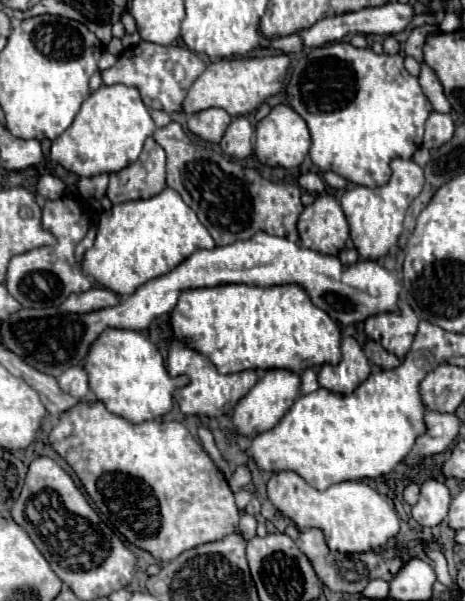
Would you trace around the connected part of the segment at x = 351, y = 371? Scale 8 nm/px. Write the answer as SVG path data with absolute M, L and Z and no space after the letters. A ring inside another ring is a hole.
M342 338L342 360L332 366L332 364L322 364L320 366L320 372L318 372L318 382L322 388L330 390L330 392L338 392L338 394L350 394L354 392L370 374L370 364L368 364L368 358L364 356L360 344L354 340L354 338Z

